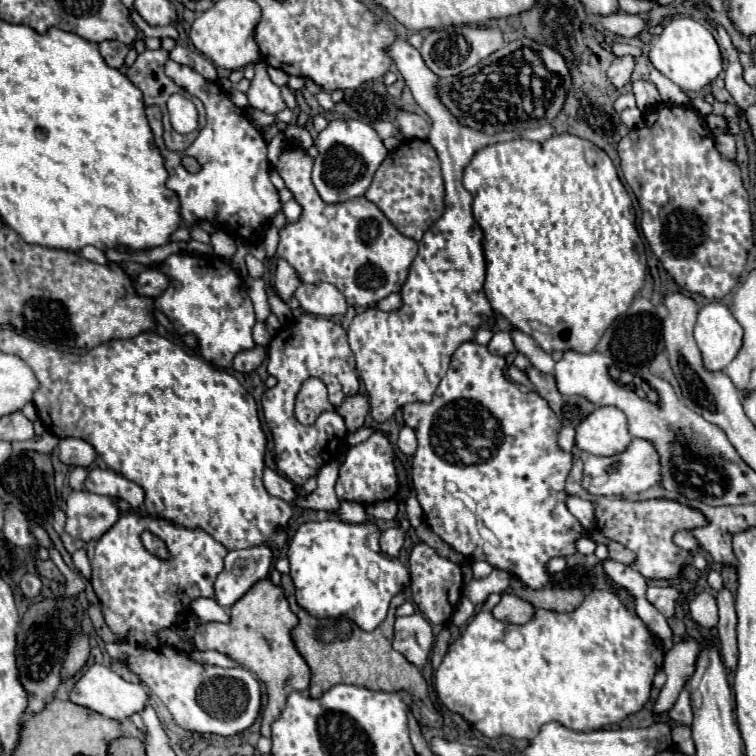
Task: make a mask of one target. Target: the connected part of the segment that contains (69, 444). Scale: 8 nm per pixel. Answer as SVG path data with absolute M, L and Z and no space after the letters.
M62 438L58 442L58 458L68 466L92 466L96 460L94 448L80 438Z

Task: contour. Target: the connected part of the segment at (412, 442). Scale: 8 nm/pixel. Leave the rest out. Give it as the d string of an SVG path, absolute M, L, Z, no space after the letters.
M404 426L404 428L400 430L400 436L398 436L398 448L400 448L402 454L406 454L406 456L410 456L410 454L416 452L416 434L414 434L412 428Z

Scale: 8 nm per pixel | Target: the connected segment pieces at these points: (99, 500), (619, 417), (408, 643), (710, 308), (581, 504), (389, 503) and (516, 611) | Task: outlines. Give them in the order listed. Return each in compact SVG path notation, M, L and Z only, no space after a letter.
M86 490L72 492L66 500L66 532L82 542L98 540L118 520L114 500Z
M614 406L596 408L576 428L576 446L594 456L612 456L628 448L632 436L622 410Z
M414 612L414 616L400 616L396 618L396 626L394 626L394 650L398 650L410 664L414 664L416 668L424 668L434 644L434 634L432 634L432 626L424 616L418 616L420 612Z
M710 302L698 310L694 338L708 370L724 370L742 346L742 326L728 306Z
M568 498L568 510L586 526L588 530L595 526L595 508L591 502L580 500L580 498Z
M386 500L386 502L366 506L366 510L372 518L384 518L384 520L394 520L398 514L398 506L394 500Z
M504 592L500 604L492 612L498 620L508 620L508 622L514 622L514 624L526 624L526 622L532 620L536 610L530 602L518 598L516 594Z

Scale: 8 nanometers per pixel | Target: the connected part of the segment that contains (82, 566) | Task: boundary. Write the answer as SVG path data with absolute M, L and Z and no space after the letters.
M80 548L80 550L74 552L74 566L80 570L80 574L84 578L90 578L92 568L90 568L90 562L88 562L88 556L86 556L86 550L84 548Z

